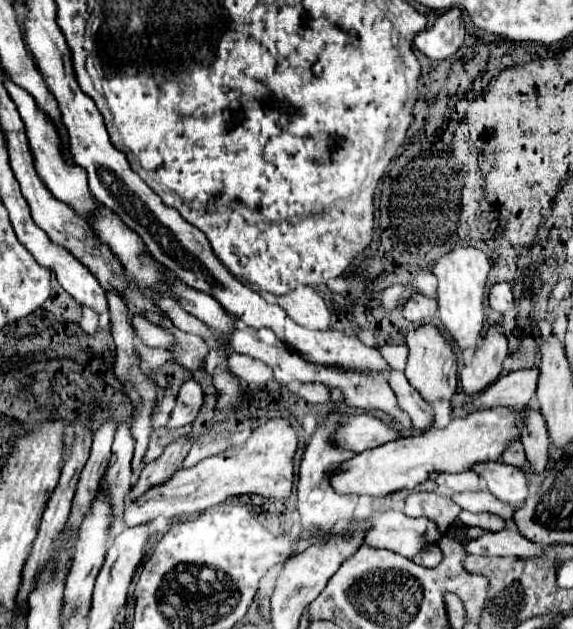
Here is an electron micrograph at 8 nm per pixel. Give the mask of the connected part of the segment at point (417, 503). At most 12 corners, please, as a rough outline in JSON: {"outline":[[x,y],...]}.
{"outline":[[410,493],[406,515],[434,519],[446,533],[460,507],[448,495]]}

